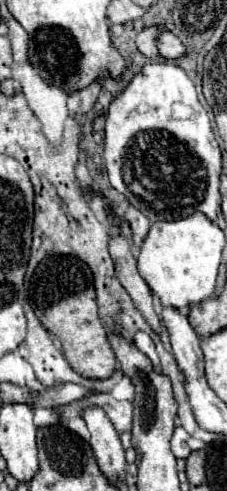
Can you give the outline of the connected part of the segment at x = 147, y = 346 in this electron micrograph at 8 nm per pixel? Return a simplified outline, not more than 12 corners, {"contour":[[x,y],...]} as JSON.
{"contour":[[137,332],[133,344],[159,368],[155,344],[149,334]]}

